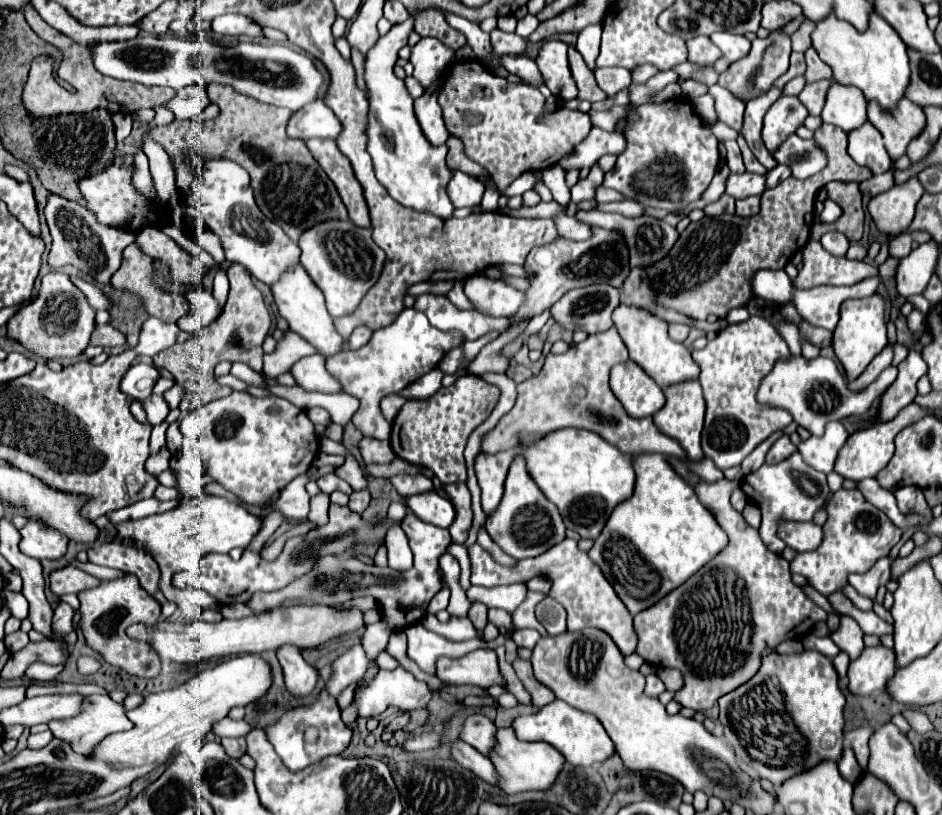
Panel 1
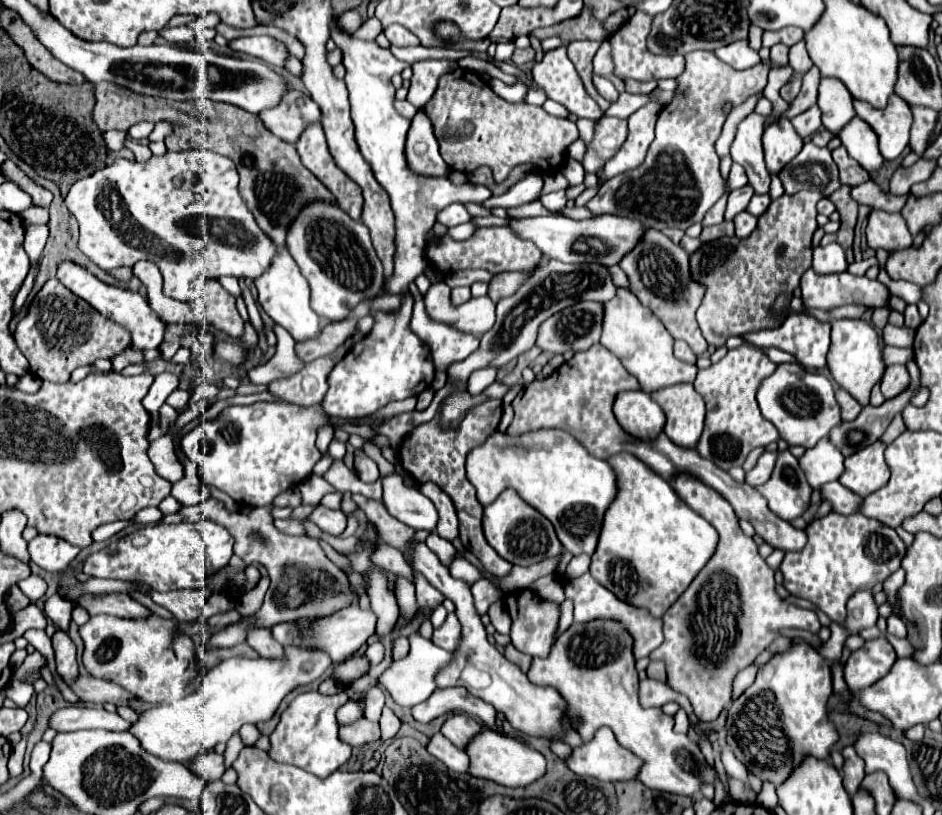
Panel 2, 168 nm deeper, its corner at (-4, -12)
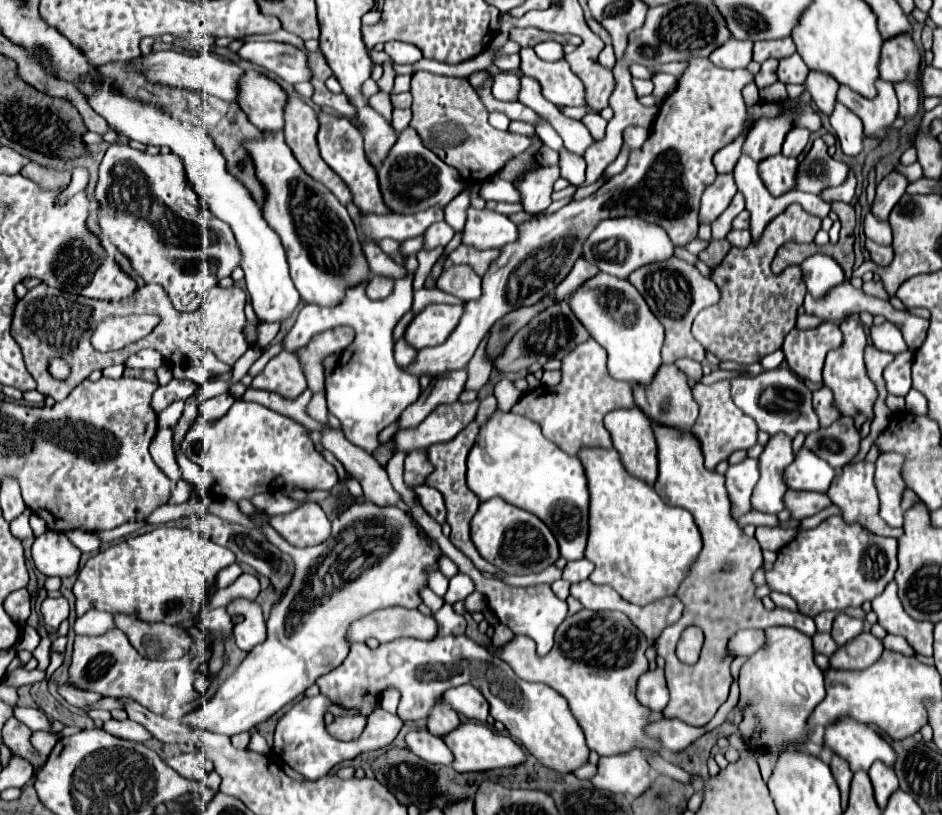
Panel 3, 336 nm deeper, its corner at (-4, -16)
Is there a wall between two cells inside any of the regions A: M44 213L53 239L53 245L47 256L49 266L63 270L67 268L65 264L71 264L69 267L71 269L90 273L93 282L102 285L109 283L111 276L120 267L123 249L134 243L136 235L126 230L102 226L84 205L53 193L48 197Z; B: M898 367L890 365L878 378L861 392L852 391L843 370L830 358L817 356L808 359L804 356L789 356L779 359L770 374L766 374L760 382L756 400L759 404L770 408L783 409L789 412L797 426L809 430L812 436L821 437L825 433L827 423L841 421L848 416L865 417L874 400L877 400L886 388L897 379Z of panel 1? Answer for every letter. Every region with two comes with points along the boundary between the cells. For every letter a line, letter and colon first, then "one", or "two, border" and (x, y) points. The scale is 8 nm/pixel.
A: one
B: one

